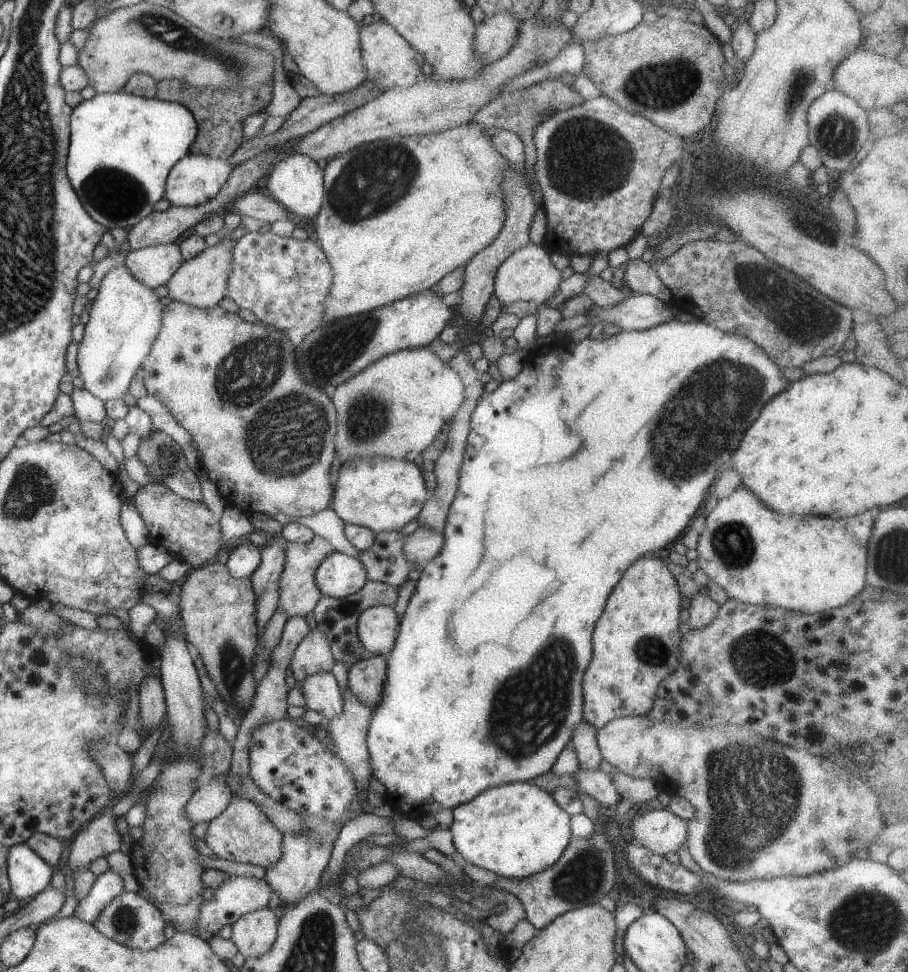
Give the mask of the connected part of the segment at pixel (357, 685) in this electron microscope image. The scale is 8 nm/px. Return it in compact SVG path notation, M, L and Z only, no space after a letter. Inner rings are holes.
M378 655L348 665L348 680L352 694L372 712L378 706L388 676L387 655Z

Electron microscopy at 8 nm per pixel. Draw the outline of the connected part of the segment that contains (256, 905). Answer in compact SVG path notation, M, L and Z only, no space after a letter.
M243 876L226 878L220 884L220 888L215 888L215 890L212 900L204 901L200 904L200 916L198 916L198 922L196 922L196 935L205 941L218 936L218 931L223 926L226 926L226 924L233 925L240 916L244 916L247 912L266 908L272 894L272 889L266 883L265 878L259 879Z

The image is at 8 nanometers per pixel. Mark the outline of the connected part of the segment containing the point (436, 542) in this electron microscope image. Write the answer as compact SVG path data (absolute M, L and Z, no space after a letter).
M420 526L409 534L404 542L404 558L412 564L408 579L418 580L422 567L440 554L442 546L444 546L443 532L434 532Z

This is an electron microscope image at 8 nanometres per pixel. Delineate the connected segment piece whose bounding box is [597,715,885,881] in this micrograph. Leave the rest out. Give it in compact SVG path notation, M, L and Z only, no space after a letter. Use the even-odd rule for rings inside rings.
M646 715L618 717L608 721L597 729L597 744L604 762L611 764L616 770L631 777L641 779L649 777L656 780L668 780L670 786L676 788L676 794L686 798L695 809L692 819L687 821L686 847L694 862L702 871L712 874L718 879L728 881L748 881L751 879L772 879L783 875L803 876L820 873L825 869L834 869L837 865L849 862L863 847L870 847L878 839L884 827L884 814L877 795L866 786L863 778L854 776L841 765L840 761L832 763L825 757L812 756L810 752L794 749L777 741L757 735L742 725L721 725L720 727L703 728L698 725L678 725L650 720Z

